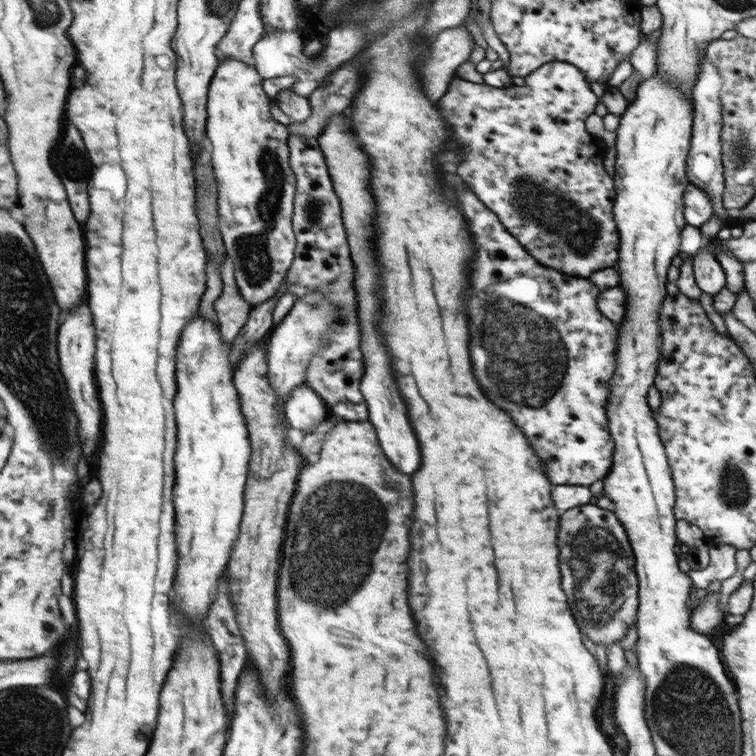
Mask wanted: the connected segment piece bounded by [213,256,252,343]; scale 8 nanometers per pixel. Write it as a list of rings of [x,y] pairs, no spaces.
[[[224,257],[220,270],[223,291],[213,305],[218,316],[221,338],[225,342],[232,343],[244,326],[252,306],[245,301],[245,298],[242,298],[238,290],[234,278],[234,263],[230,257]]]

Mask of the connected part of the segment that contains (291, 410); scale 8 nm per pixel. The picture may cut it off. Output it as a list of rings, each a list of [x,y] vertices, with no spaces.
[[[305,383],[293,388],[284,412],[288,425],[302,432],[311,432],[329,416],[327,405]]]

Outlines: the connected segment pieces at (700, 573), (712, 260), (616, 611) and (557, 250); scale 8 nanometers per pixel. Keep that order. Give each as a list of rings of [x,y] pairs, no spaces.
[[[719,544],[717,547],[710,547],[708,566],[704,570],[691,570],[689,573],[686,573],[690,577],[690,580],[692,580],[694,588],[706,590],[710,586],[710,583],[721,582],[722,580],[726,580],[726,578],[730,578],[736,572],[736,559],[734,559],[736,551],[737,548],[730,545]]]
[[[700,250],[693,259],[693,275],[701,292],[717,296],[725,287],[725,272],[714,255]]]
[[[594,500],[588,504],[563,511],[560,513],[558,546],[560,546],[562,590],[566,592],[572,610],[574,610],[574,602],[576,602],[576,612],[572,612],[572,614],[588,620],[588,626],[580,628],[580,632],[586,632],[590,646],[603,644],[607,647],[624,639],[628,629],[637,621],[639,580],[635,571],[634,553],[618,517],[612,511],[598,507]]]
[[[558,61],[546,63],[544,66],[533,70],[525,77],[524,86],[512,84],[508,87],[496,88],[486,83],[476,84],[475,82],[468,82],[468,80],[455,77],[450,81],[448,92],[443,94],[442,100],[440,100],[440,110],[442,110],[442,116],[446,118],[444,123],[449,124],[448,128],[452,130],[450,141],[457,141],[458,145],[460,144],[460,148],[454,152],[459,153],[464,158],[460,165],[453,168],[456,175],[466,186],[472,189],[472,193],[486,205],[486,208],[494,212],[504,225],[504,228],[514,238],[518,239],[518,242],[525,248],[526,252],[532,254],[531,257],[534,260],[538,260],[540,264],[553,268],[562,274],[573,277],[588,278],[593,272],[616,267],[618,258],[620,258],[620,237],[612,214],[613,202],[614,198],[616,198],[615,181],[612,178],[613,176],[610,176],[604,170],[604,158],[590,158],[590,156],[596,156],[600,150],[598,150],[598,139],[589,134],[585,128],[586,119],[590,114],[594,114],[594,108],[596,108],[598,103],[599,98],[592,92],[585,74],[577,66],[568,62]]]

